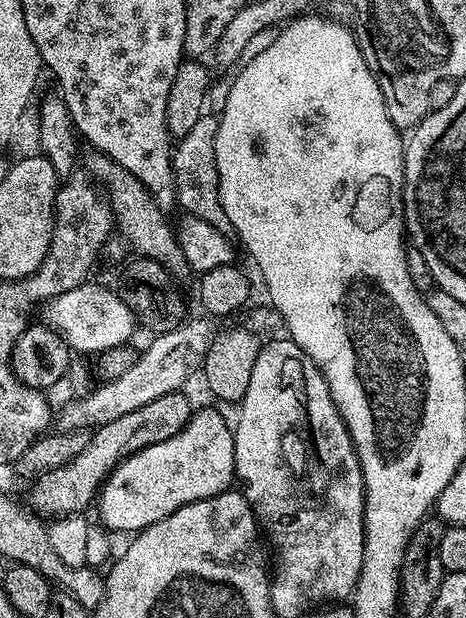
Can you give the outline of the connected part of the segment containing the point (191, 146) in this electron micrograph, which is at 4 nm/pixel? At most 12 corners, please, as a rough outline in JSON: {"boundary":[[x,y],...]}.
{"boundary":[[206,112],[175,143],[176,201],[220,231],[216,137]]}

